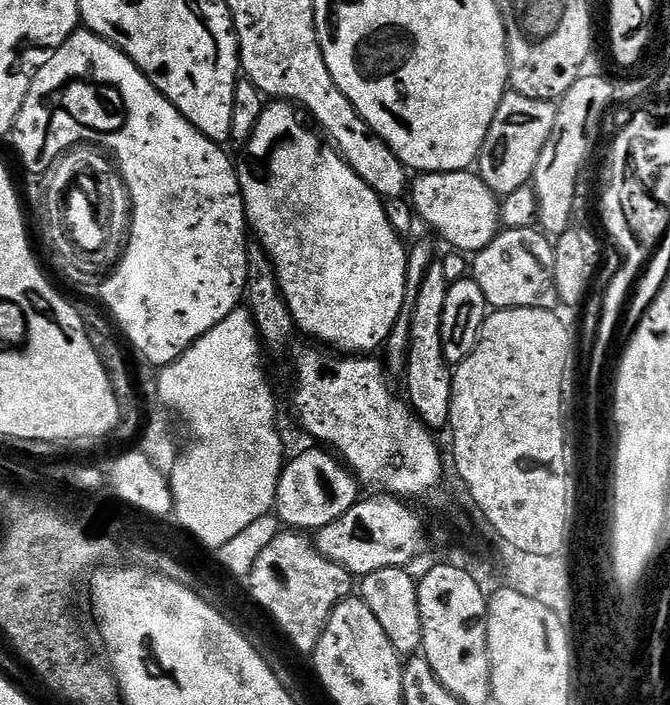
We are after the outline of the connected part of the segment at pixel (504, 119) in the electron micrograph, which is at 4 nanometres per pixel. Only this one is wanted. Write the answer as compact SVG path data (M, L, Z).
M511 90L505 91L494 114L494 122L490 122L486 142L482 142L478 161L478 175L497 197L503 198L506 194L514 194L514 190L529 187L538 158L542 158L542 146L546 146L554 130L556 110L557 105L551 100L535 100Z

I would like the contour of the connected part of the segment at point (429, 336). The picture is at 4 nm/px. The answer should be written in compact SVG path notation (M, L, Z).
M434 262L419 286L418 296L410 306L408 359L404 361L402 369L404 388L408 391L406 393L408 405L416 413L416 417L433 430L449 427L452 405L453 369L446 362L442 350L442 310L446 310L448 286L442 264Z

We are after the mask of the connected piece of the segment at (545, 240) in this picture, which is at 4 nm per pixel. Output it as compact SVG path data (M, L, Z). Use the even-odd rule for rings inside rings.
M539 227L530 230L504 228L497 232L495 238L490 242L490 246L486 246L482 251L475 253L470 264L471 279L475 280L478 290L482 290L482 294L486 294L486 302L493 309L531 308L539 305L541 303L540 295L547 288L549 291L552 284L552 265L545 258L551 257L553 247L553 241Z

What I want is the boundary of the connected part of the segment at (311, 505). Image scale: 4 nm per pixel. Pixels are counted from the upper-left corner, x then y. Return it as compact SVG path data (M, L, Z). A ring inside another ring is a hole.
M320 446L311 447L298 453L293 460L291 457L280 471L274 512L280 524L292 530L330 526L330 522L342 518L362 496L356 477L331 451Z

